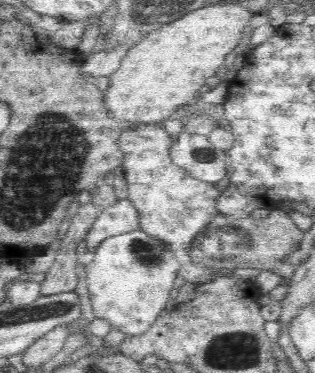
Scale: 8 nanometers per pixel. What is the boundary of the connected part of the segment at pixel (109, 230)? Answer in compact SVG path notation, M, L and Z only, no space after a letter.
M128 198L118 200L102 211L85 233L87 251L94 253L102 240L136 229L139 229L139 211Z

